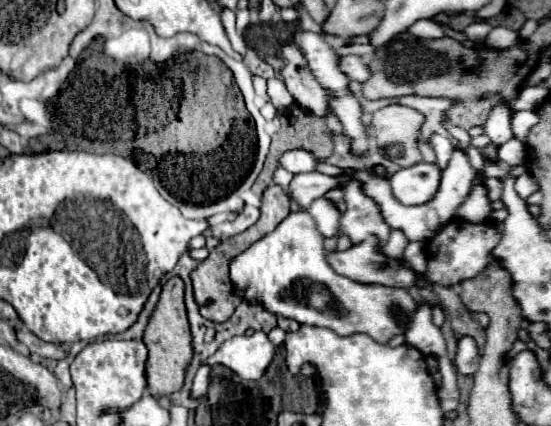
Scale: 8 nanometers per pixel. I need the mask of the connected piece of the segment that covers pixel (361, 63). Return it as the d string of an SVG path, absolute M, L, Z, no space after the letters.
M346 55L346 57L340 57L340 69L346 73L348 79L352 81L368 81L370 77L370 69L368 69L368 61L364 57L358 57L358 55Z

